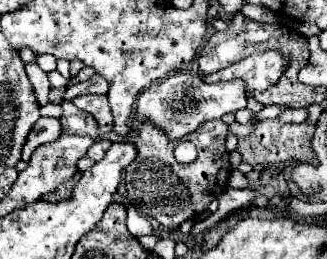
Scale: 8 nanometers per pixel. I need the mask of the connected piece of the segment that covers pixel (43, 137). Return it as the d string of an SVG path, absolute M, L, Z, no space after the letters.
M40 118L40 120L34 124L34 130L30 130L30 134L28 134L26 146L24 146L24 150L22 150L22 160L28 162L30 154L34 152L34 148L36 148L38 144L50 142L50 140L58 138L60 134L62 134L62 128L60 128L58 118Z

